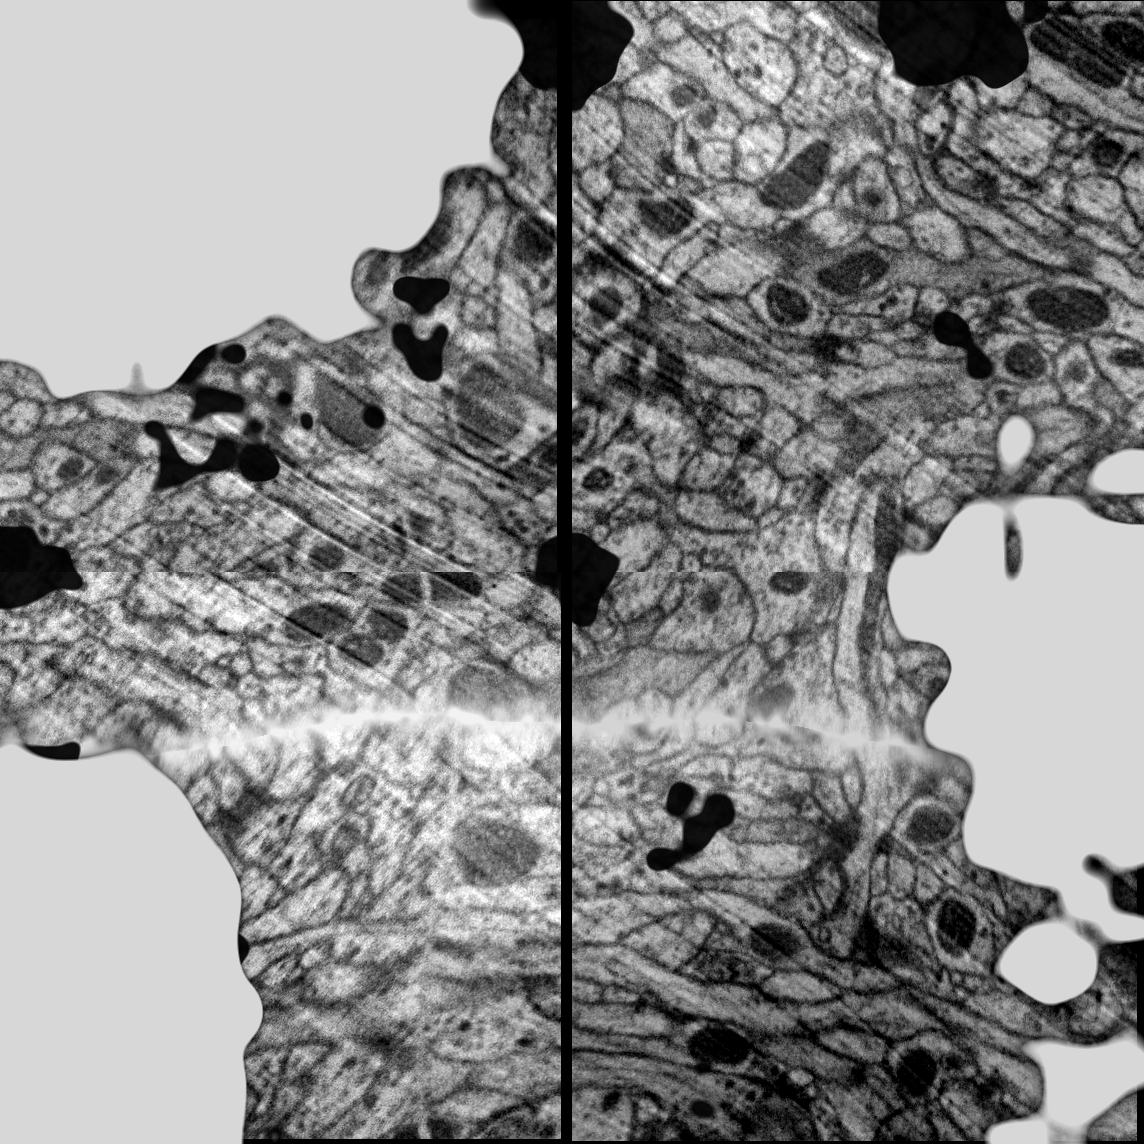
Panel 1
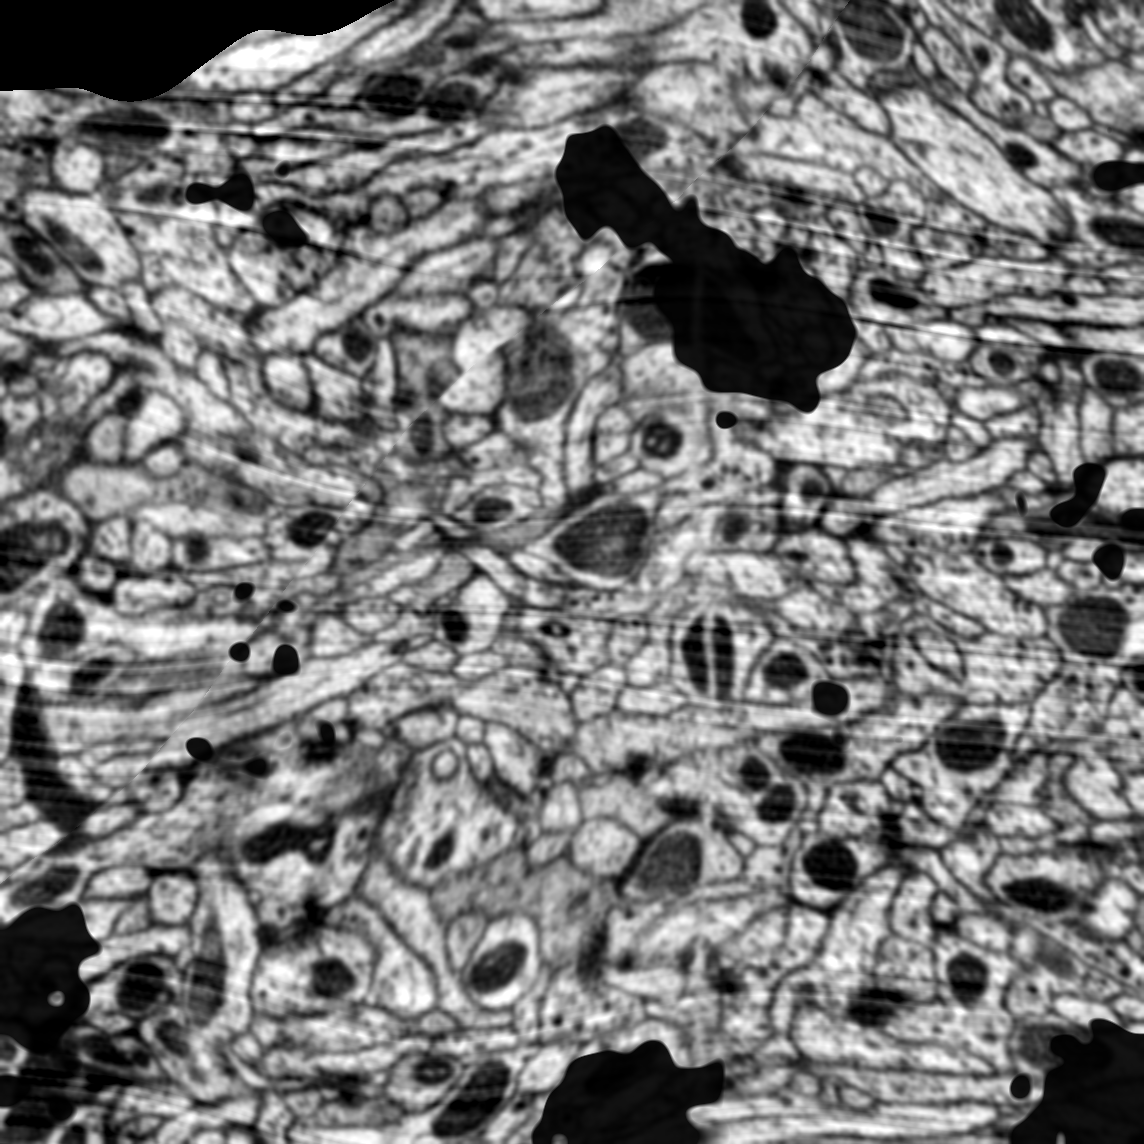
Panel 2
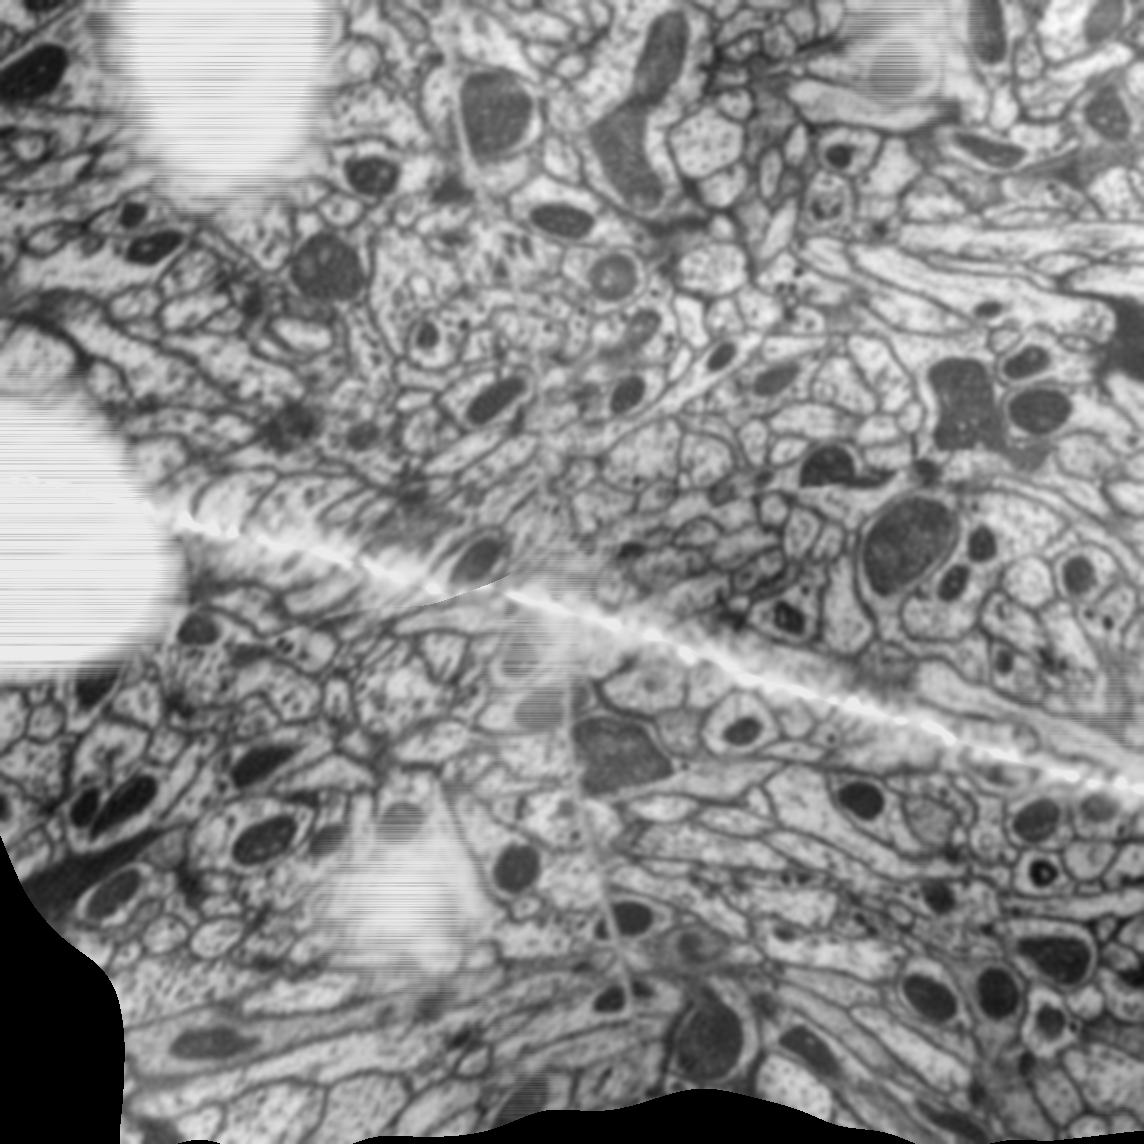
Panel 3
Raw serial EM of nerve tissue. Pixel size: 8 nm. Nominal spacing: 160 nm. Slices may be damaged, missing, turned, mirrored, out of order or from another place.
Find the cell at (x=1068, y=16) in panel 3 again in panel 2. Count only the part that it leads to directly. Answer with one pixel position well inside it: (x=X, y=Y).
(x=82, y=233)

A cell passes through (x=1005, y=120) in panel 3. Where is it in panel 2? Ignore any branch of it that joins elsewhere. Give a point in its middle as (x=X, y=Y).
(x=178, y=345)

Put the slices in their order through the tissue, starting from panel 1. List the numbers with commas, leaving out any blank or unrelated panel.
1, 2, 3

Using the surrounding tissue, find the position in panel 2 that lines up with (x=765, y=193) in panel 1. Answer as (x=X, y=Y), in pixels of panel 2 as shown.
(x=306, y=420)

